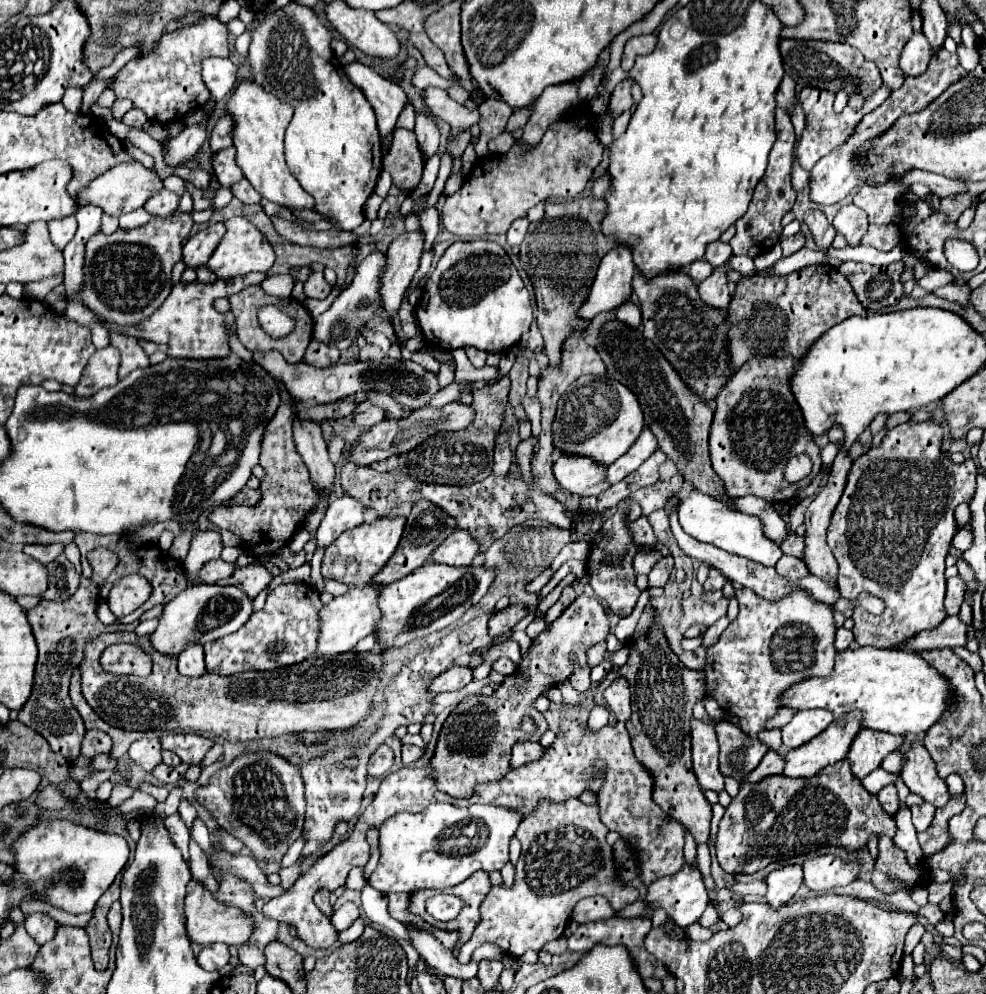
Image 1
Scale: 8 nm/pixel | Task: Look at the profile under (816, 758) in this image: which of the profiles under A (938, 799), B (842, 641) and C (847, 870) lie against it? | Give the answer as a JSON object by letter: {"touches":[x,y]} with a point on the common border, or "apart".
{"A":"apart","B":"apart","C":"apart"}

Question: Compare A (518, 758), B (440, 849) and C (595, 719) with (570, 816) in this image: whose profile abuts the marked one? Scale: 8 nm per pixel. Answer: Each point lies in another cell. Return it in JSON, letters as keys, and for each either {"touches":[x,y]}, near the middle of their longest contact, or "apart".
{"A":"apart","B":{"touches":[518,826]},"C":"apart"}

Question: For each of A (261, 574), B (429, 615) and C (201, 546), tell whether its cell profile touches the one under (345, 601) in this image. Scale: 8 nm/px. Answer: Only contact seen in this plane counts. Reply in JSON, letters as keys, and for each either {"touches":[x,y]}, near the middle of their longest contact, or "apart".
{"A":"apart","B":{"touches":[379,610]},"C":"apart"}

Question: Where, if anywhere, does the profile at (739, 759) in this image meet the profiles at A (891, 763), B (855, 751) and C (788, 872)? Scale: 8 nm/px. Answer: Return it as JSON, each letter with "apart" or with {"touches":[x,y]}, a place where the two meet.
{"A":"apart","B":"apart","C":"apart"}

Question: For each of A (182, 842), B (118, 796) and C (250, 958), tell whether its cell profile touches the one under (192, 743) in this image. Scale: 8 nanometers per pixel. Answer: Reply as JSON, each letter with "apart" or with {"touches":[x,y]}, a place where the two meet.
{"A":"apart","B":"apart","C":"apart"}

